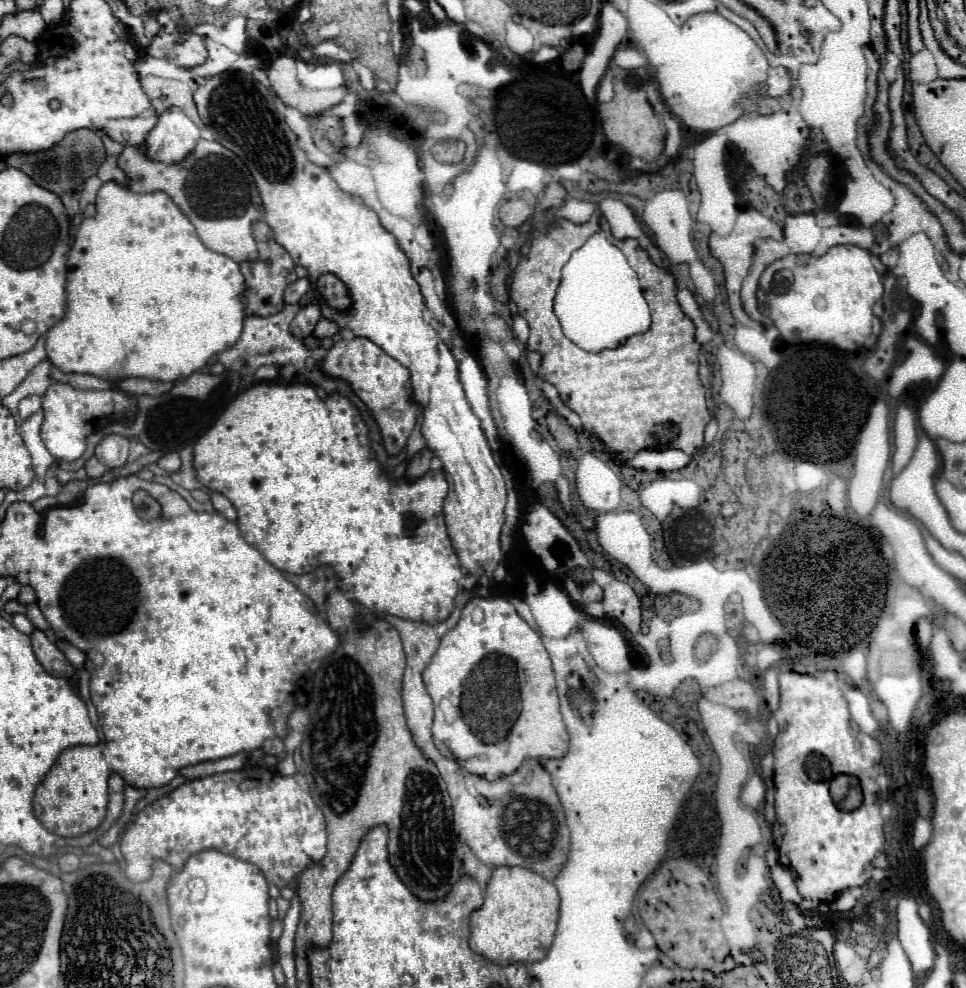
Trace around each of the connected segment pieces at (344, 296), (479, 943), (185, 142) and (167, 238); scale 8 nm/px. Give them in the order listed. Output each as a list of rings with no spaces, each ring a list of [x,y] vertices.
[[[322,274],[316,282],[318,286],[318,292],[326,298],[328,306],[338,310],[338,312],[348,312],[350,306],[352,306],[352,298],[348,294],[348,288],[346,284],[334,276],[334,274]]]
[[[520,866],[492,870],[484,902],[470,914],[470,948],[494,964],[538,962],[548,954],[558,922],[558,890],[552,882]]]
[[[168,108],[148,132],[142,150],[150,160],[178,164],[194,150],[198,140],[200,128],[180,108]]]
[[[114,180],[104,182],[96,196],[96,214],[92,218],[82,220],[82,224],[76,232],[74,244],[70,248],[70,254],[68,254],[68,284],[66,284],[68,308],[66,308],[66,316],[54,328],[50,328],[50,332],[46,334],[48,360],[62,372],[92,374],[92,376],[98,376],[98,378],[104,378],[110,382],[130,378],[130,376],[160,380],[160,382],[176,382],[180,378],[184,380],[190,374],[202,370],[214,354],[234,346],[236,340],[240,338],[242,322],[246,316],[244,314],[244,290],[246,290],[246,284],[244,284],[244,276],[240,272],[238,262],[234,262],[232,258],[228,258],[224,254],[208,250],[200,242],[190,220],[180,212],[180,208],[172,202],[172,198],[168,194],[164,194],[164,192],[136,194],[136,192],[120,186]]]

